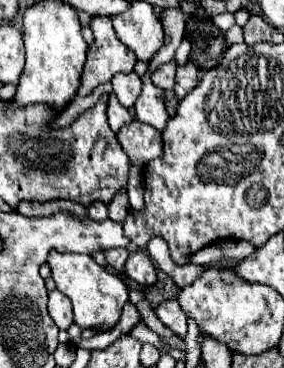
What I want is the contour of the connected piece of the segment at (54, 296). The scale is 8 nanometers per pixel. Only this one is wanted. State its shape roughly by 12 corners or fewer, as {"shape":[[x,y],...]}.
{"shape":[[58,289],[50,291],[48,311],[60,329],[72,325],[72,305]]}

